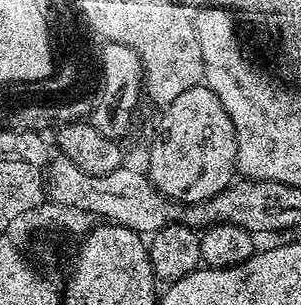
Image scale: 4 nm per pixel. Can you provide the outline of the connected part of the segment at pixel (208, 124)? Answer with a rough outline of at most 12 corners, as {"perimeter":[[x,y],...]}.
{"perimeter":[[206,84],[164,110],[148,178],[183,205],[237,170],[235,125]]}

